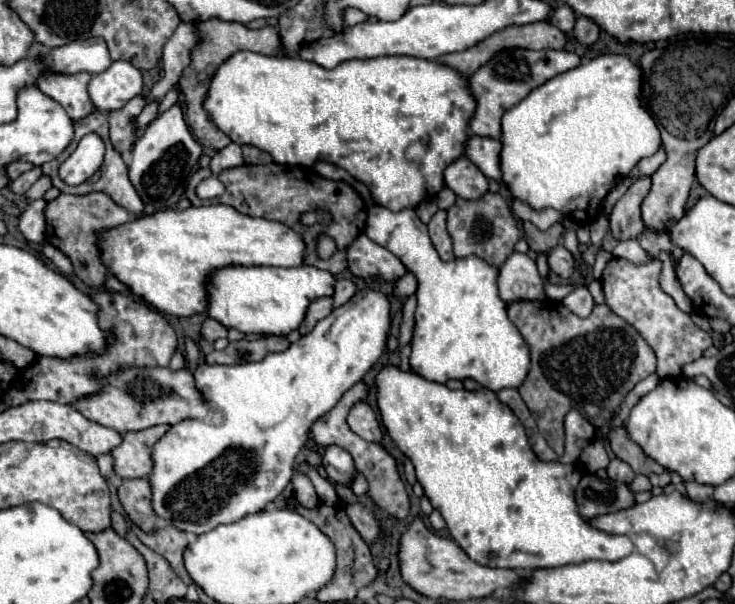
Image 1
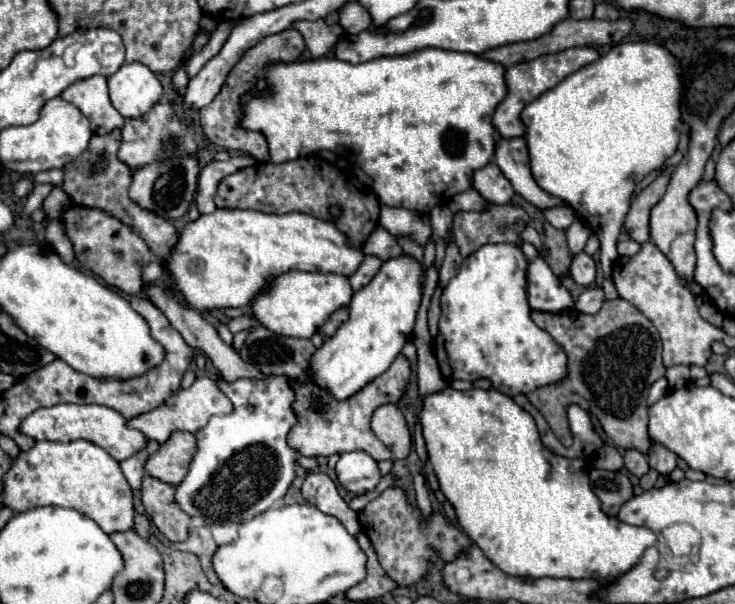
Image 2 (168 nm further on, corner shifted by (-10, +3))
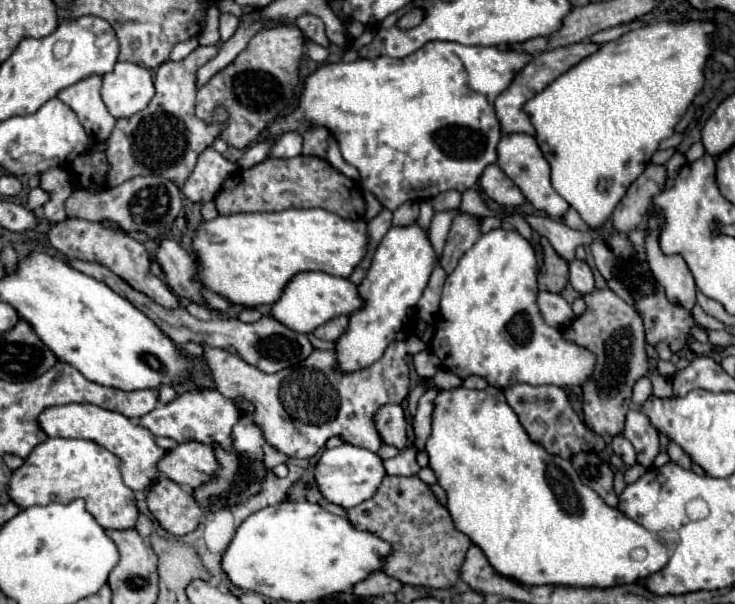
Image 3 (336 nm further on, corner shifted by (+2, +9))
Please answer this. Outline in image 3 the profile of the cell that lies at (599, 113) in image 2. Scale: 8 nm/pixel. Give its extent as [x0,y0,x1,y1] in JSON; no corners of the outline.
[524,22,714,228]

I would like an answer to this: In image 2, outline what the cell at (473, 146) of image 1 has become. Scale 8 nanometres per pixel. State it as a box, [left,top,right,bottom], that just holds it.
[494,138,564,210]

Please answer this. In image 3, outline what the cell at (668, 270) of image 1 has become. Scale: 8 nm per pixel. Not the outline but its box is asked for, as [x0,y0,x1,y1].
[612,164,666,234]

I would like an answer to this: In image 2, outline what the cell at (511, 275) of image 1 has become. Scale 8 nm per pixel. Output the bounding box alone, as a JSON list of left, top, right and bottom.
[528,258,574,314]

